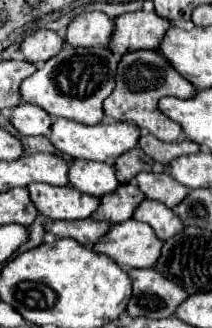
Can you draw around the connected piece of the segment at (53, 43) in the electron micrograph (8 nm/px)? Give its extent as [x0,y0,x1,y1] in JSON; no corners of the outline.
[20,30,64,66]

